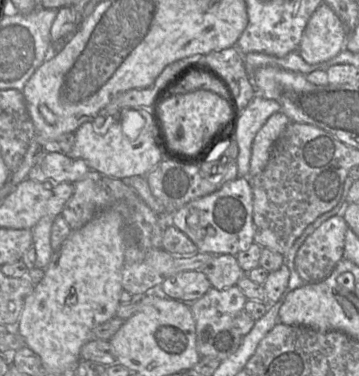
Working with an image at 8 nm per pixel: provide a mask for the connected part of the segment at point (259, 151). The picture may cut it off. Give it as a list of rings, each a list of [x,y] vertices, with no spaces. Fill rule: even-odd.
[[[279,111],[271,115],[257,132],[251,148],[248,177],[256,176],[265,168],[275,142],[290,122],[284,113]]]

